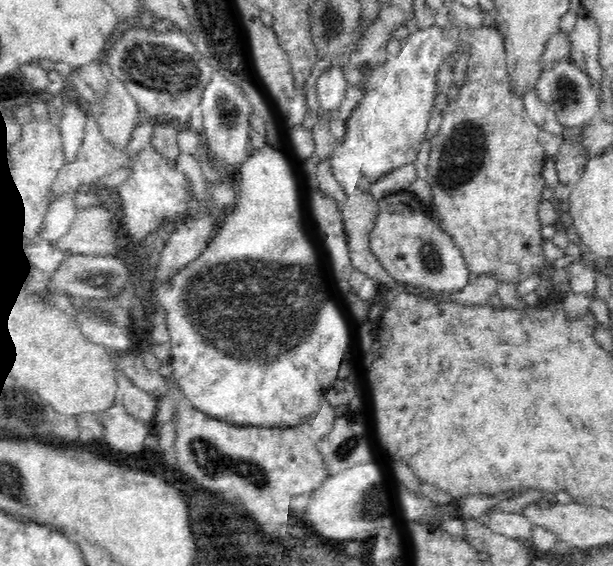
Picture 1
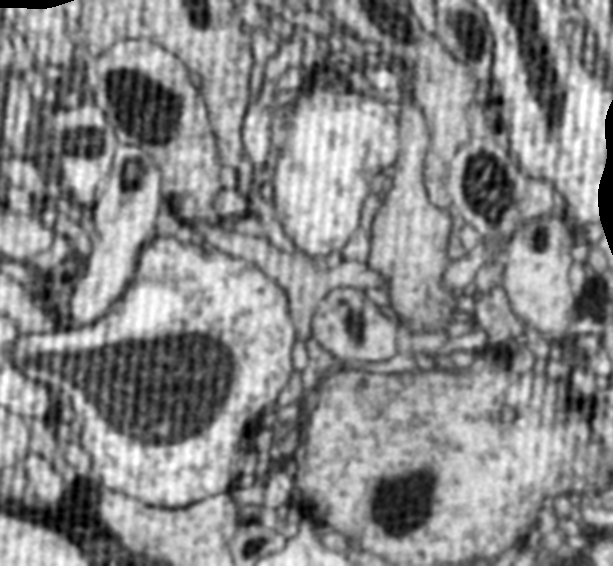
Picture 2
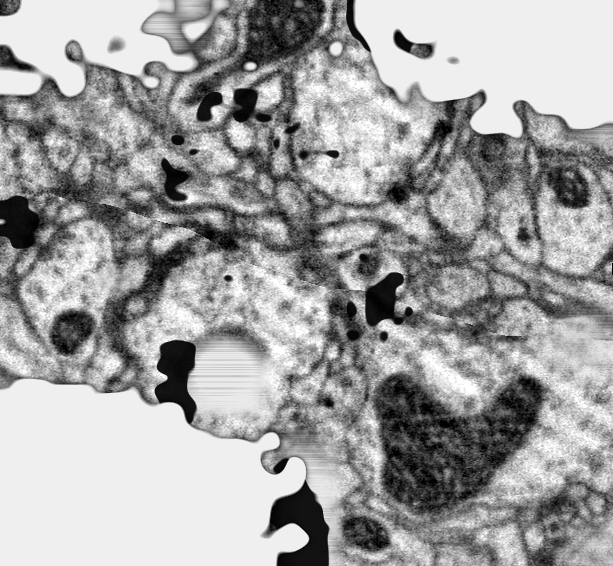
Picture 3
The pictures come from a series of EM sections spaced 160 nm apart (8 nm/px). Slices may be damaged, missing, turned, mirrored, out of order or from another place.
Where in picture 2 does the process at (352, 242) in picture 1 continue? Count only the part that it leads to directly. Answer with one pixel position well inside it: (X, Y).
(305, 287)

